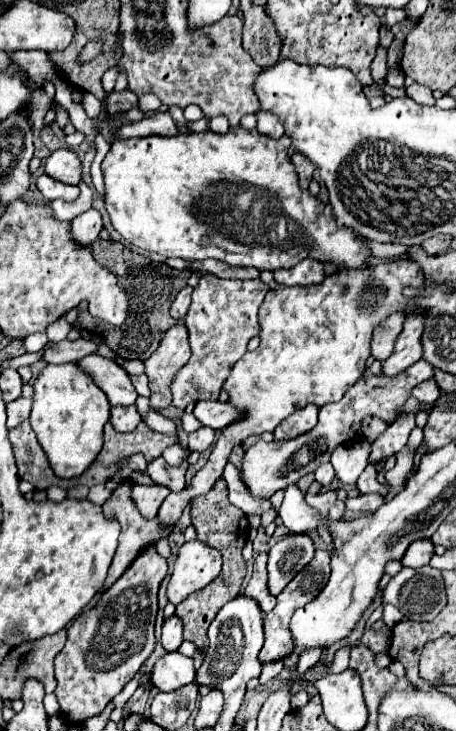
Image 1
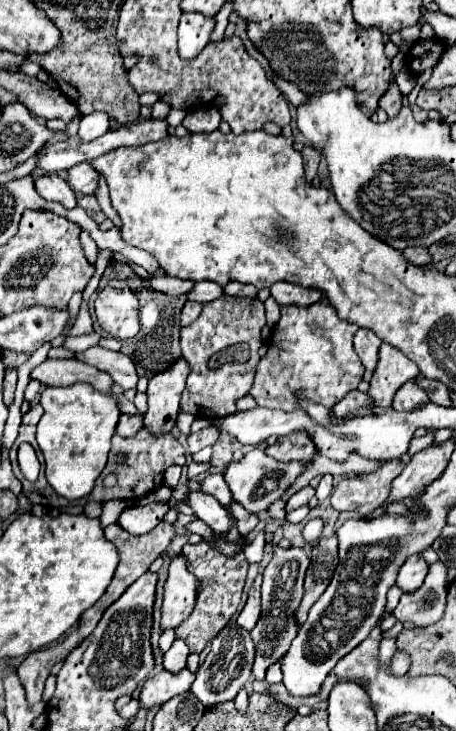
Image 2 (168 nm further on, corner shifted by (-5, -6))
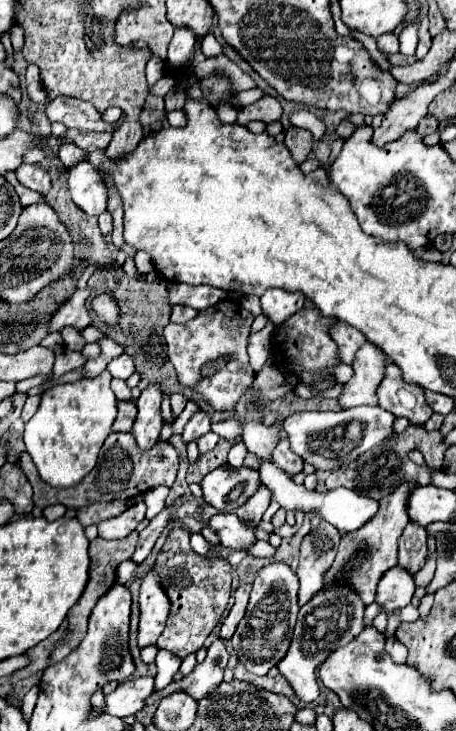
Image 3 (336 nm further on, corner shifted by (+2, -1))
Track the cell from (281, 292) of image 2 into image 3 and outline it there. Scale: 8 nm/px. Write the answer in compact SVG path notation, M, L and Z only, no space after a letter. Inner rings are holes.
M269 288L263 296L261 296L261 306L263 306L263 314L269 316L277 326L291 314L295 314L297 310L303 308L305 304L305 294L301 292L289 292L289 290L281 290L281 288Z

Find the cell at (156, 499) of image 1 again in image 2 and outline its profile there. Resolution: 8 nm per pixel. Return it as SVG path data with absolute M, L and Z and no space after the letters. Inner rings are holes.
M150 503L150 505L136 505L136 507L126 507L116 525L120 525L124 531L132 535L144 535L150 529L154 529L162 517L168 513L168 503Z

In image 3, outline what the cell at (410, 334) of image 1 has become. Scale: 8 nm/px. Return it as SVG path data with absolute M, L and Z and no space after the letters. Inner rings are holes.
M365 342L357 352L357 360L353 362L353 378L345 384L345 392L339 398L343 408L351 406L375 406L377 404L377 388L385 376L385 368L389 366L385 352L371 342Z

